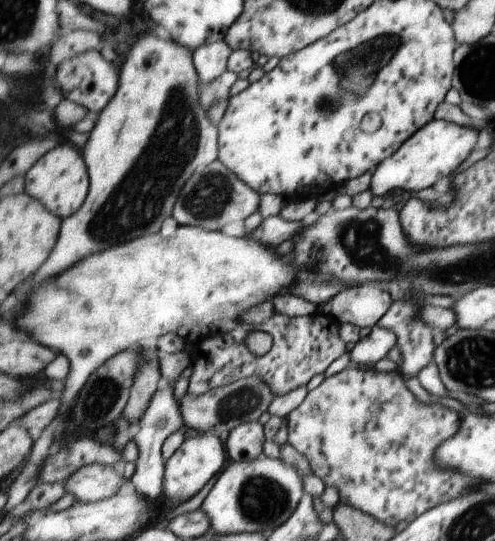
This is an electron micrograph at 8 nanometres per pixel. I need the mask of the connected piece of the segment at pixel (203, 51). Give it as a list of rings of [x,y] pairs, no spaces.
[[[225,39],[196,49],[194,64],[203,86],[213,83],[213,80],[228,70],[228,61],[232,51],[232,47]]]

